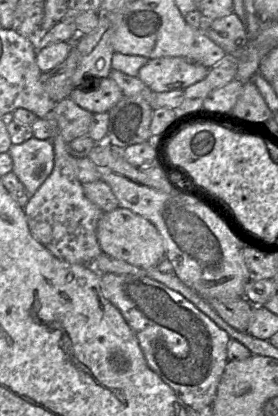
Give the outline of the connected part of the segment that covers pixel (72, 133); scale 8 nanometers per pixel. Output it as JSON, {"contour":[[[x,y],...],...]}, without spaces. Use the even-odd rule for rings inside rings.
{"contour":[[[69,97],[57,102],[54,119],[61,137],[66,143],[87,135],[93,113],[78,106]]]}

